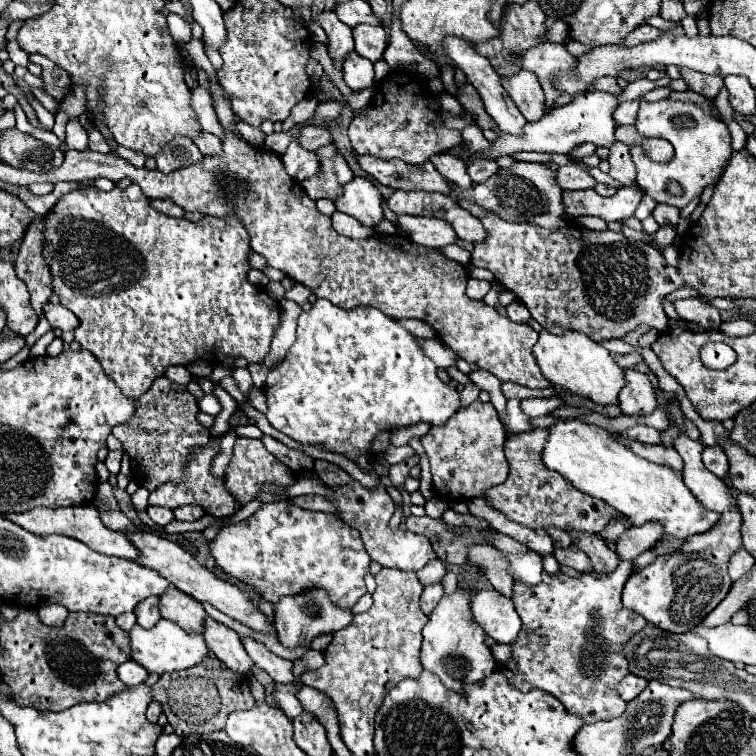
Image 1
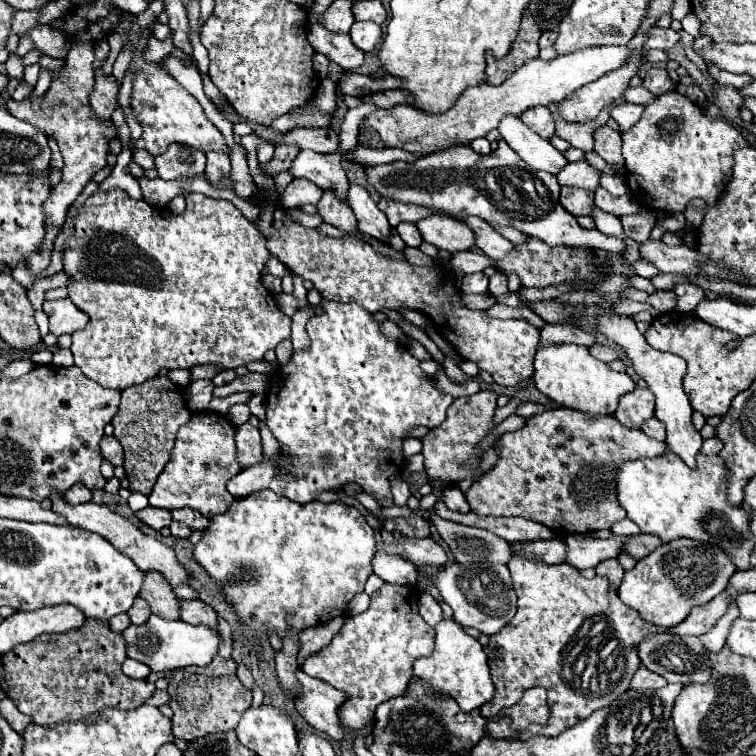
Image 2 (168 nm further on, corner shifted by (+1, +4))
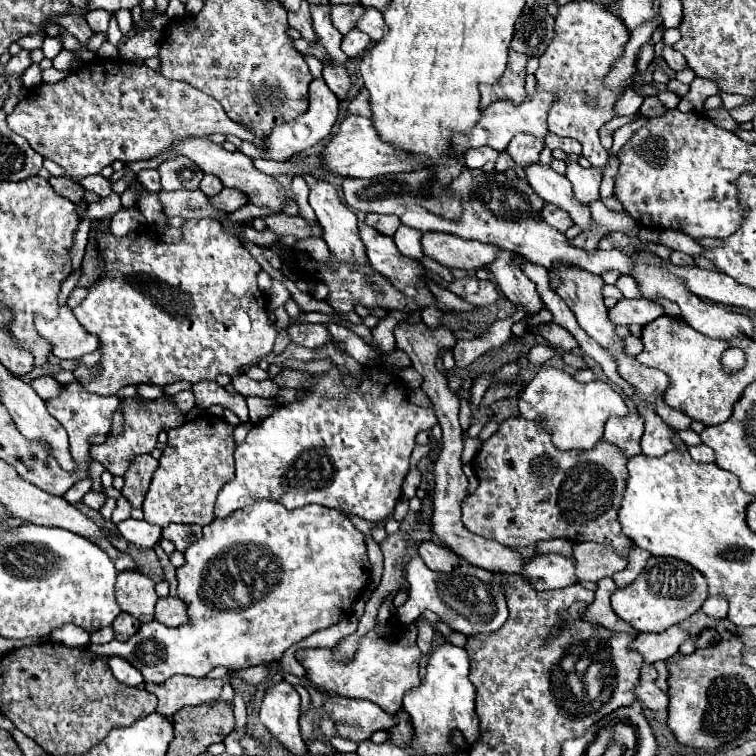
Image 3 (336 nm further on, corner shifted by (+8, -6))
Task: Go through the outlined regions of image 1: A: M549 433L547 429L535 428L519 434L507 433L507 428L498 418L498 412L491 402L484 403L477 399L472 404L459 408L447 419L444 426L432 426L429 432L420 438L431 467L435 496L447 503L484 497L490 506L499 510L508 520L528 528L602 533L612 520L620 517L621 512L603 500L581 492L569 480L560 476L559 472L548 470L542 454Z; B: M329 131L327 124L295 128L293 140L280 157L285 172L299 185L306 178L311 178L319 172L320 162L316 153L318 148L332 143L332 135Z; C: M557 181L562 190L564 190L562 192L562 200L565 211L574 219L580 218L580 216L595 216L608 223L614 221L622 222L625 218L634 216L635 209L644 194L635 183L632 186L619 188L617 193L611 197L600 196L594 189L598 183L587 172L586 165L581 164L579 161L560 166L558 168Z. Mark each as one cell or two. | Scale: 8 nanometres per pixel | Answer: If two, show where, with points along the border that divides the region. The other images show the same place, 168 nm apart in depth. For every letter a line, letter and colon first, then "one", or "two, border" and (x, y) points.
A: two, border (508, 433), (503, 453), (509, 471), (506, 478), (491, 486), (484, 496)
B: two, border (300, 129), (297, 138), (298, 143), (315, 153)
C: two, border (593, 189), (578, 189), (564, 190)

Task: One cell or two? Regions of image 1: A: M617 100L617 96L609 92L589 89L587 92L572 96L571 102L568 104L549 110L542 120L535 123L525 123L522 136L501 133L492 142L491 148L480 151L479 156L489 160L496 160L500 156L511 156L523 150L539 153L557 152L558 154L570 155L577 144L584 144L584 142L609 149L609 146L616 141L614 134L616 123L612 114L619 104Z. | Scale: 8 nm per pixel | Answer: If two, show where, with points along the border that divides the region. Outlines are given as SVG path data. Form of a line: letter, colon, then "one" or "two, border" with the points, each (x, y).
A: one

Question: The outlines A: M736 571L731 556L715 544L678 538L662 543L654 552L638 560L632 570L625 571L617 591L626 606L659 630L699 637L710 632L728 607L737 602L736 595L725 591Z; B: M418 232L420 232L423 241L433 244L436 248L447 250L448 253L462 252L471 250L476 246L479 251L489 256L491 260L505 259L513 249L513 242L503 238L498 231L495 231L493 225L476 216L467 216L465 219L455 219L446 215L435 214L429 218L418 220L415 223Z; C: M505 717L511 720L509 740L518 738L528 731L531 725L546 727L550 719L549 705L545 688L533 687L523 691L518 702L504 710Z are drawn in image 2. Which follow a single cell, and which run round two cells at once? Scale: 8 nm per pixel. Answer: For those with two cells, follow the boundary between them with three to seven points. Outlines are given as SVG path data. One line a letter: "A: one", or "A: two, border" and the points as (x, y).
A: two, border (724, 591), (718, 593), (707, 603), (696, 606), (684, 619), (669, 630)
B: two, border (460, 221), (471, 230), (475, 245)
C: one

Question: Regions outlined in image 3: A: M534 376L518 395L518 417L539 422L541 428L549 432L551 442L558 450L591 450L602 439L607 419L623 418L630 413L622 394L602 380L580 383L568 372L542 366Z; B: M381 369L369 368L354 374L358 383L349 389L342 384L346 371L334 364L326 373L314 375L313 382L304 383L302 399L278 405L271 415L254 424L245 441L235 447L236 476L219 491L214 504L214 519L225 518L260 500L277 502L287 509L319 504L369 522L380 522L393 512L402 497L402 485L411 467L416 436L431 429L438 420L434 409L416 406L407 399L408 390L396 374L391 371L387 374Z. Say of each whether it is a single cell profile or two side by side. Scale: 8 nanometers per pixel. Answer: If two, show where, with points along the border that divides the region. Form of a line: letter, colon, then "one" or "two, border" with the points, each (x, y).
A: one
B: one

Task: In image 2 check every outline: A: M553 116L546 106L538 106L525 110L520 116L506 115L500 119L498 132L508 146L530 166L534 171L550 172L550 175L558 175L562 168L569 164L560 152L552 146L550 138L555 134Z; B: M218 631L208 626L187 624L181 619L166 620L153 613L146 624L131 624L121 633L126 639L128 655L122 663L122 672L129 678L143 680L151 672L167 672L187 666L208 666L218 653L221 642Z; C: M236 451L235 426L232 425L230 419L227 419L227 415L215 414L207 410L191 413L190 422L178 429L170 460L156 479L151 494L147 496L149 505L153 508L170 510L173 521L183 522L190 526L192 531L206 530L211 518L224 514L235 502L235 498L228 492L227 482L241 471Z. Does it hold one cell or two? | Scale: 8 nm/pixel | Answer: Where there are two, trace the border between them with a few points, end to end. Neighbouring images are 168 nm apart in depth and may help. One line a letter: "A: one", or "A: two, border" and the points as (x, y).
A: two, border (519, 116), (528, 127), (548, 140)
B: two, border (128, 658), (131, 657), (145, 663), (151, 671)
C: two, border (171, 511), (178, 507), (189, 506), (210, 519)

